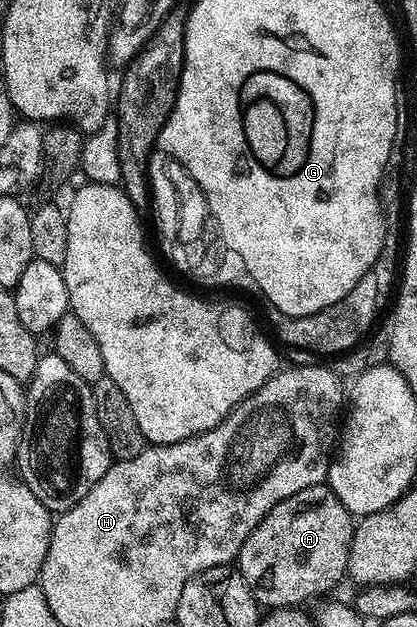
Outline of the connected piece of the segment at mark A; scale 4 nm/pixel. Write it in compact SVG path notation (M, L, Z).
M323 482L316 486L308 486L300 490L300 494L292 494L292 498L284 498L267 516L248 534L244 546L240 546L236 557L236 567L248 582L255 600L267 609L293 609L305 605L305 600L313 596L323 597L324 592L330 592L348 576L348 558L350 543L354 533L355 517L336 498L329 483Z

